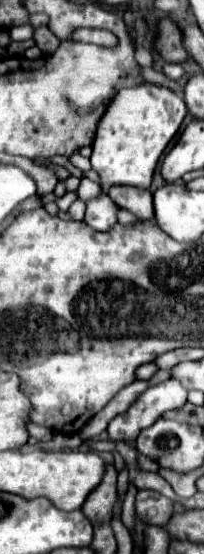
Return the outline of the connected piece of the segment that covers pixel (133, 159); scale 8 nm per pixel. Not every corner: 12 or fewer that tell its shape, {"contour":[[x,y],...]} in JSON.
{"contour":[[142,83],[110,99],[90,161],[102,187],[148,189],[184,99]]}

